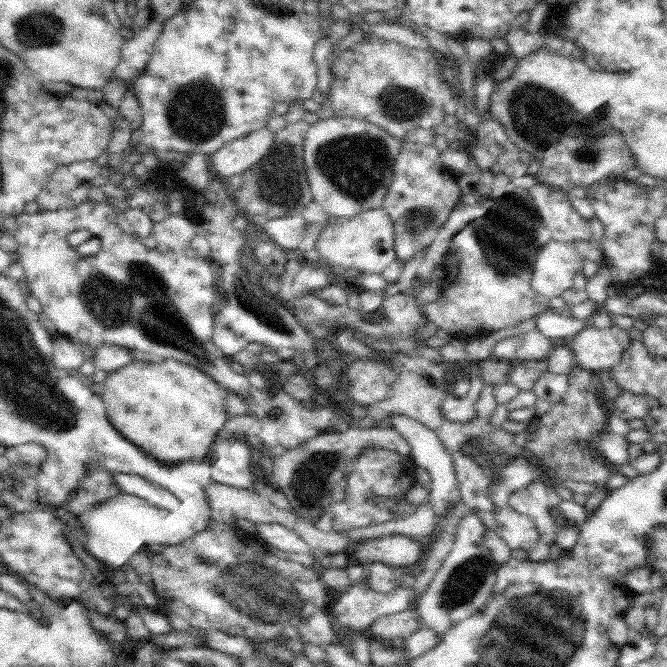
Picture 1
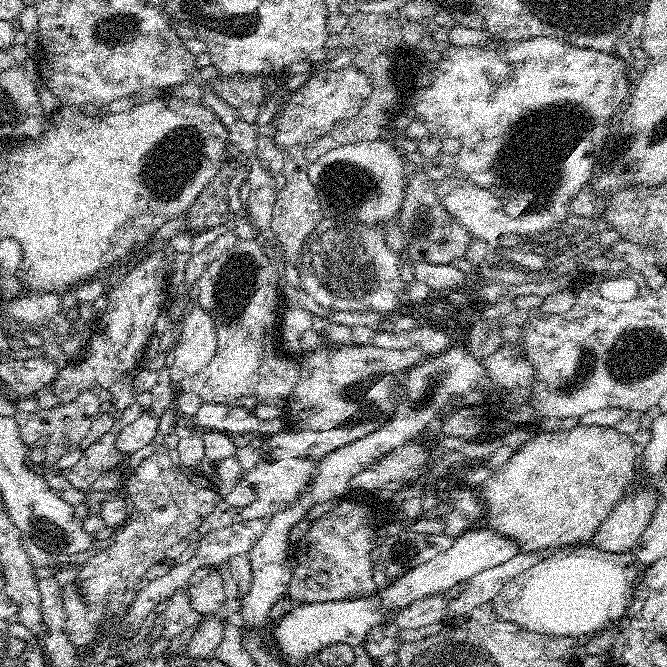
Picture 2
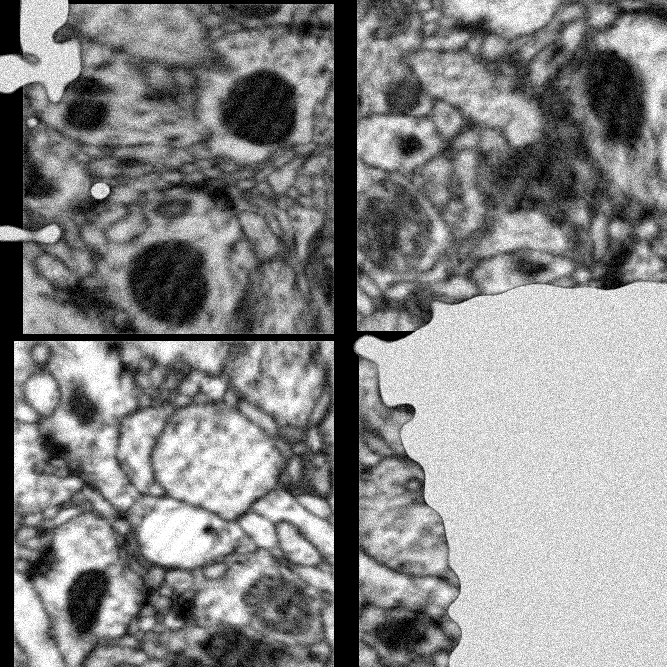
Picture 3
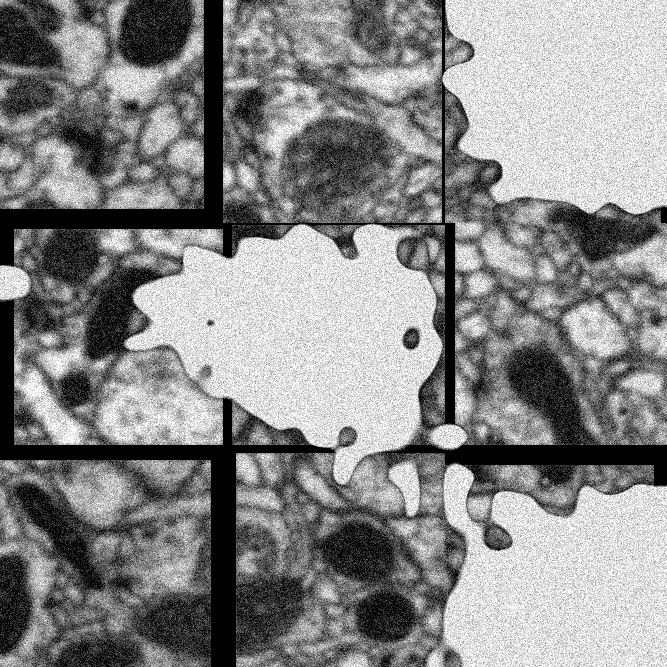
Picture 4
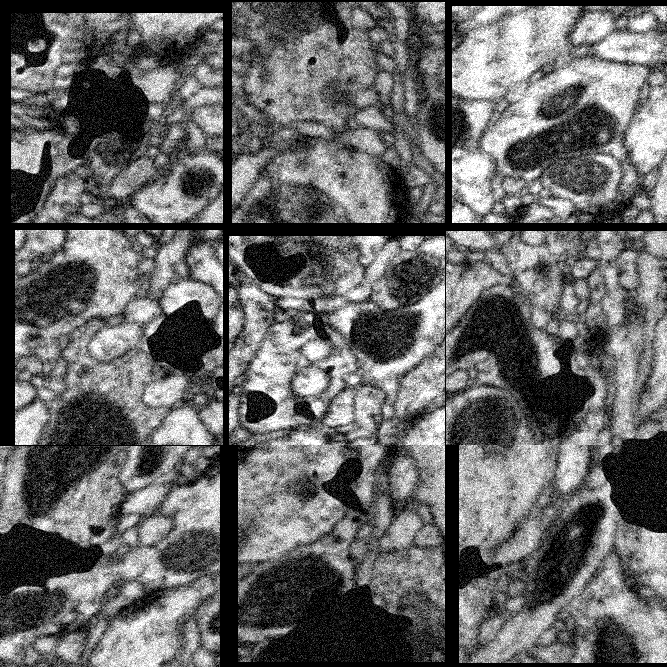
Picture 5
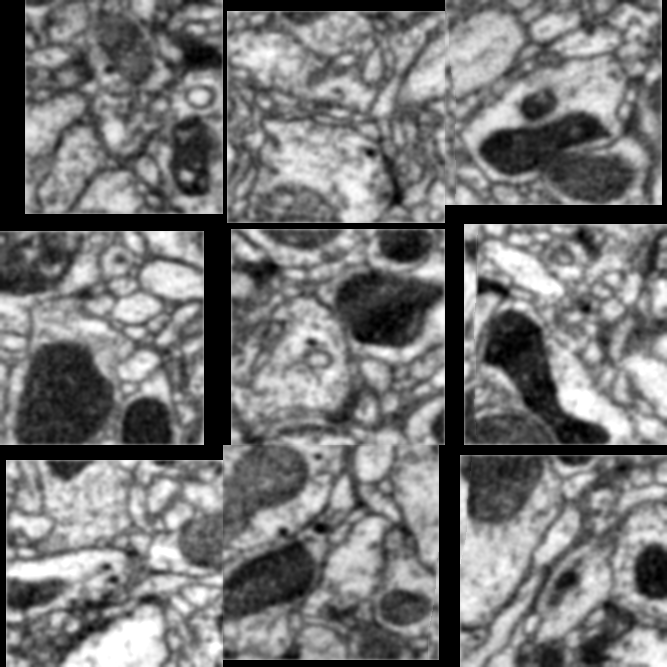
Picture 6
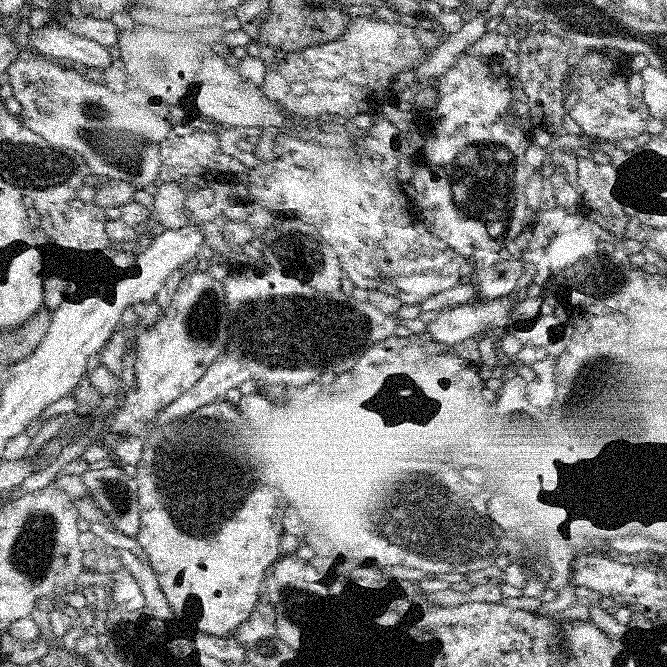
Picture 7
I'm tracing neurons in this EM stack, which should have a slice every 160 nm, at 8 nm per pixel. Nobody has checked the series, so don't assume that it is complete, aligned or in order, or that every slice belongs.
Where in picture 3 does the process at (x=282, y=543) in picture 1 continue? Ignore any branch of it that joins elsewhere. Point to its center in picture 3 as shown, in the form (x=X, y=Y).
(x=296, y=548)

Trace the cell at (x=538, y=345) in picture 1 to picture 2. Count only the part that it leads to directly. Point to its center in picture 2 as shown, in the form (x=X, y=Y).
(x=213, y=417)

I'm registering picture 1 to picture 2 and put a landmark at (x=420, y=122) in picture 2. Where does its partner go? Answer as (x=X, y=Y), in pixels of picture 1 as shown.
(x=305, y=91)

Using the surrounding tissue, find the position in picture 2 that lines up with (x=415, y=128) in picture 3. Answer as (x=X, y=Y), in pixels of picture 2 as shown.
(x=324, y=158)

